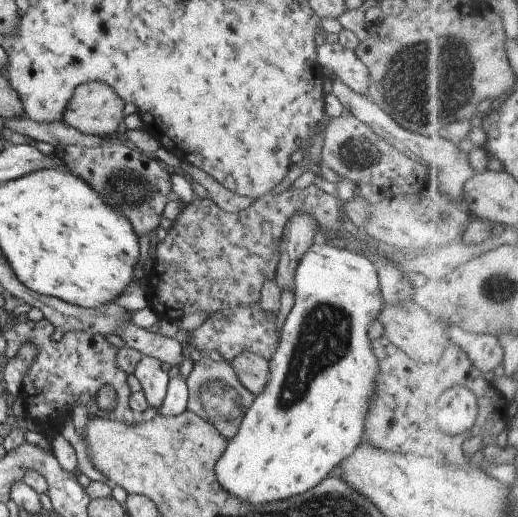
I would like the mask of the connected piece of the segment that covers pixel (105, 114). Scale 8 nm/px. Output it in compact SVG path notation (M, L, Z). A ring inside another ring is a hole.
M82 83L73 90L61 122L82 134L103 136L118 133L123 124L123 106L123 101L109 85Z

